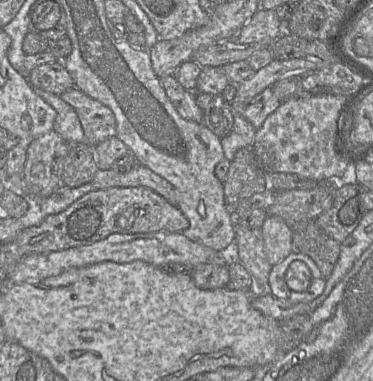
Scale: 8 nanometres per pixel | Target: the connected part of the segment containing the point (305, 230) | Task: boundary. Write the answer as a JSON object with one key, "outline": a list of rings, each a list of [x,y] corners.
{"outline":[[[313,219],[303,220],[290,227],[292,252],[310,257],[327,280],[339,258],[341,243],[329,237]]]}

